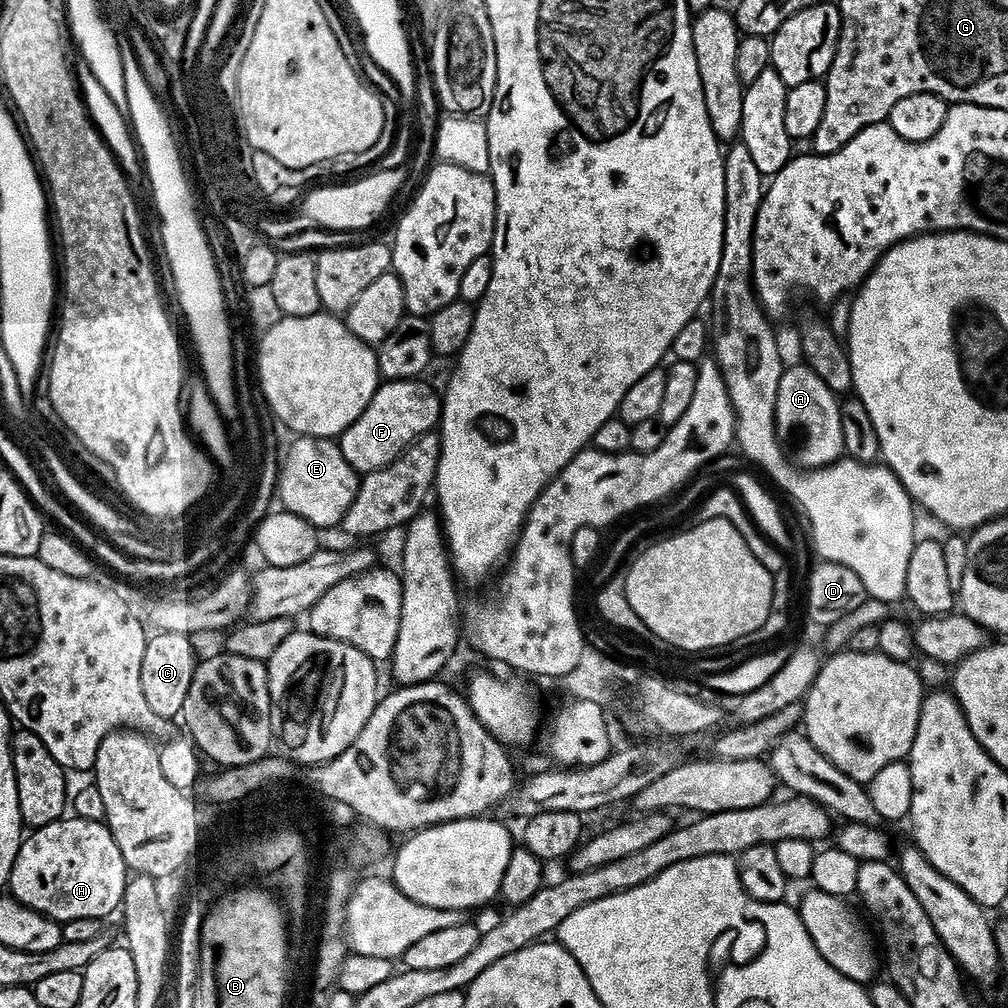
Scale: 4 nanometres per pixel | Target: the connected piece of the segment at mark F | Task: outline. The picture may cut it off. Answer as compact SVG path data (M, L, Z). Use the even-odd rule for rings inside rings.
M427 379L384 380L370 398L366 410L354 418L346 431L341 432L338 443L342 458L350 462L356 473L373 472L398 458L420 436L433 431L440 423L441 393L427 384Z

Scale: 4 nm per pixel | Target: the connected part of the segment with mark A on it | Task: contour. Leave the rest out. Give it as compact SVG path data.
M797 362L797 364L789 363L787 367L785 367L783 374L778 377L776 381L776 434L777 437L785 438L784 436L790 435L791 432L801 432L801 434L804 435L804 441L801 442L800 449L797 450L796 456L794 455L795 463L799 465L801 469L824 468L827 464L832 464L845 455L842 436L842 414L840 413L840 400L838 399L837 393L832 392L830 386L826 386L826 382L822 382L822 378L818 378L818 374L814 374L814 370L803 362Z

